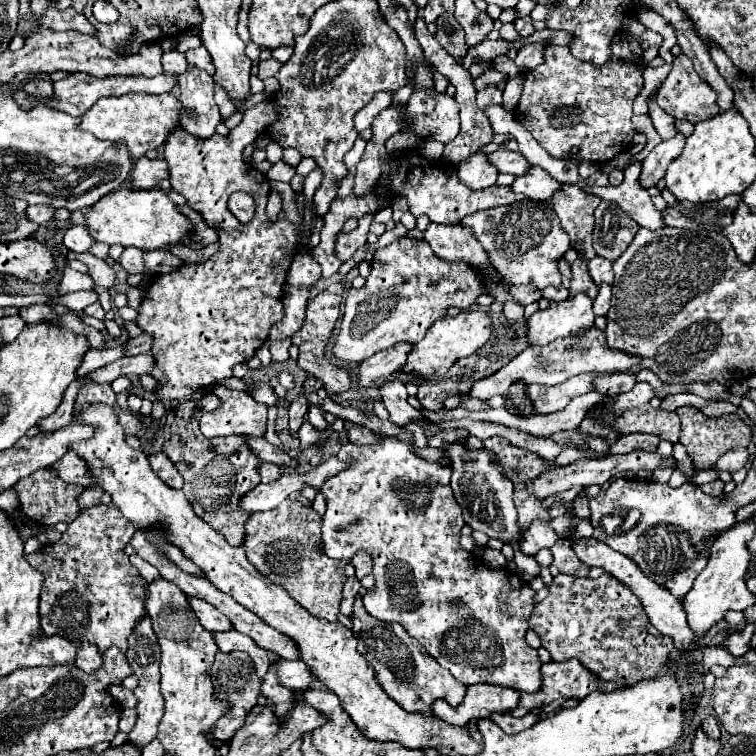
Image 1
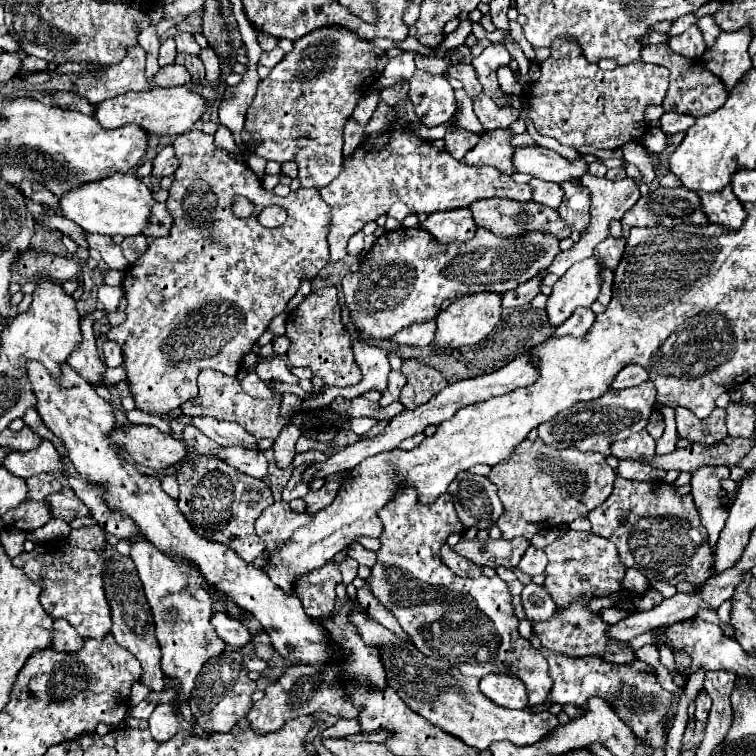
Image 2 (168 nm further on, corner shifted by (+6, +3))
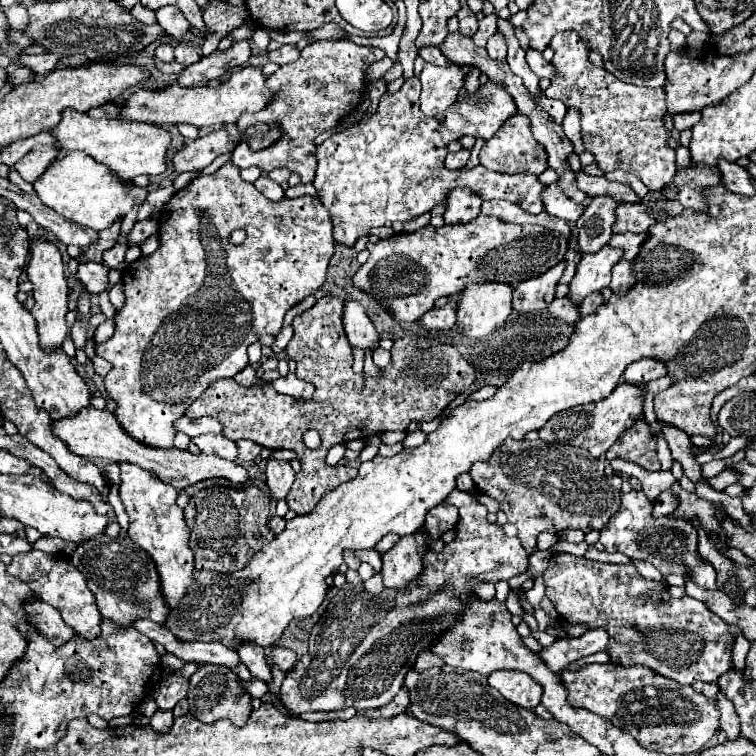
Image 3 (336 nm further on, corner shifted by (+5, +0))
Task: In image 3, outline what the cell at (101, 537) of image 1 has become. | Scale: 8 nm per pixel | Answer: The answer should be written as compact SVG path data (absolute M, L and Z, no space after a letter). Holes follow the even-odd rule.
M29 551L29 553L21 553L17 557L13 557L9 569L7 569L13 577L21 579L23 583L29 585L29 589L43 599L45 603L49 603L51 607L55 607L63 621L77 633L83 635L85 639L95 639L99 633L99 623L101 623L101 613L97 609L95 597L89 591L85 577L69 563L69 559L61 557L61 555L51 555L51 553L43 553L43 551Z

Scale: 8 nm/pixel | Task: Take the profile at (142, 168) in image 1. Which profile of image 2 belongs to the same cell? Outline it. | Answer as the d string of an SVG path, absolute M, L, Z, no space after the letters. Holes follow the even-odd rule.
M166 146L162 148L156 158L154 158L154 166L152 166L152 176L158 176L158 178L164 178L164 176L172 176L178 168L178 160L172 152L172 146Z

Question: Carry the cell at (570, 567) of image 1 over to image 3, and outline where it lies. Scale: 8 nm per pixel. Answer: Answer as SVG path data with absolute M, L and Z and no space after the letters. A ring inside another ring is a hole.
M553 553L543 579L547 597L561 621L607 631L609 645L605 653L609 653L615 665L645 665L681 685L717 681L731 665L731 649L727 645L733 645L733 635L729 625L689 595L673 599L665 583L643 579L633 565L599 563L569 553Z

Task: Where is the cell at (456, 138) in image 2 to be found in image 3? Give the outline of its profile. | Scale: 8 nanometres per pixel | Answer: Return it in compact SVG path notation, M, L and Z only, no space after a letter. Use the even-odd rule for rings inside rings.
M459 151L459 153L449 153L447 159L445 159L445 165L447 169L463 169L469 161L469 151Z

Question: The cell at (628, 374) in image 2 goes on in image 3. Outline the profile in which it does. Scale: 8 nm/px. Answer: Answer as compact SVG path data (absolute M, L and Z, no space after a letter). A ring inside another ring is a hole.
M643 357L643 359L631 363L625 369L623 381L627 381L627 383L647 383L647 381L659 379L663 375L667 375L665 363L661 363L659 359L653 359L653 357Z

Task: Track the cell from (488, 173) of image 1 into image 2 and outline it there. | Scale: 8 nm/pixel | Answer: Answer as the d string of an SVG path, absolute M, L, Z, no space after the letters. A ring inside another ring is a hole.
M492 130L484 132L480 142L466 152L466 166L492 166L504 174L512 174L512 132L510 130Z

